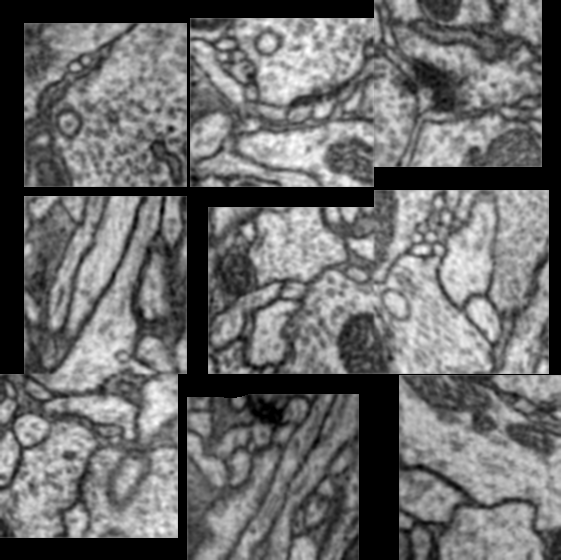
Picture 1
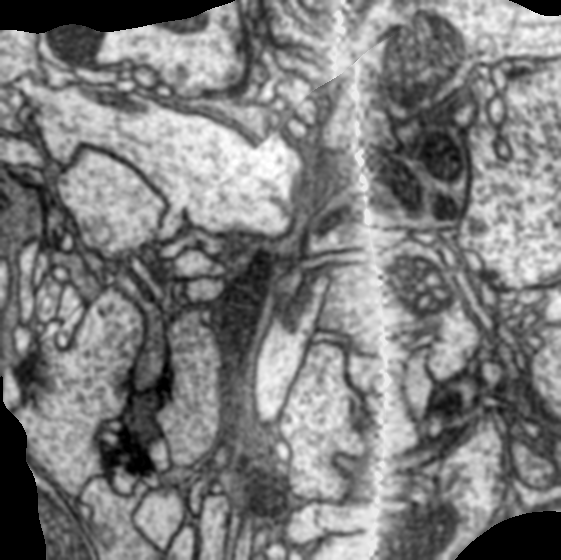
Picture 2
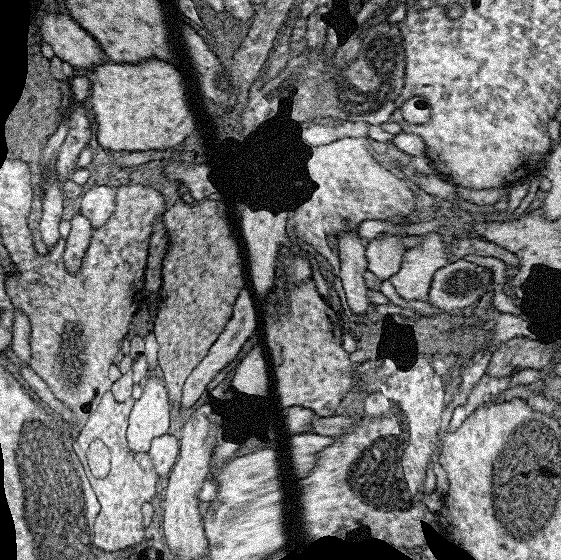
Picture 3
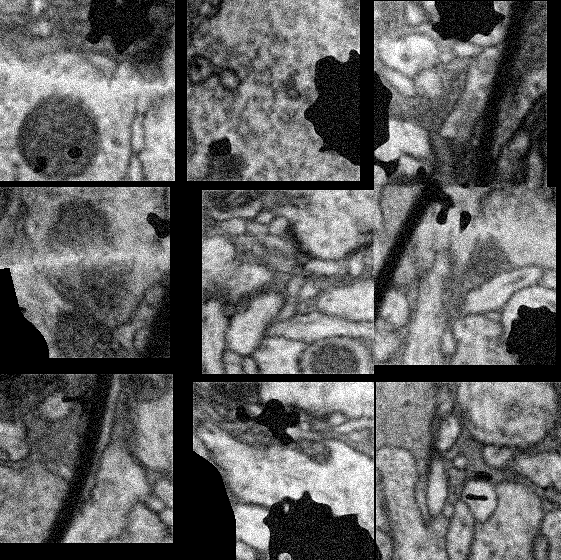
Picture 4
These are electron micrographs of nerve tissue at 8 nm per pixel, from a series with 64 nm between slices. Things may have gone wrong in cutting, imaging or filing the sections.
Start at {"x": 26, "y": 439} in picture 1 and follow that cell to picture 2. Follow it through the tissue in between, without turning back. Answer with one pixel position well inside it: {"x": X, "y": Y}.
{"x": 70, "y": 303}

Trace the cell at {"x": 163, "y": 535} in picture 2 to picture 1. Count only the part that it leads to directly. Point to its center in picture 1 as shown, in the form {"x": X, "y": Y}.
{"x": 469, "y": 262}

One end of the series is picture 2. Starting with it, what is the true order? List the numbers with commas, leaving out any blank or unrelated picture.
2, 3, 4, 1

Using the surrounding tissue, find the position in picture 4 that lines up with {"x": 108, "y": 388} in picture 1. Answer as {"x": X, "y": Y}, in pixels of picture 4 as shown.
{"x": 548, "y": 445}

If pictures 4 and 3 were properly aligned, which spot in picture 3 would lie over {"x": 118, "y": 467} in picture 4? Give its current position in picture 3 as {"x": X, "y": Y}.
{"x": 290, "y": 247}

